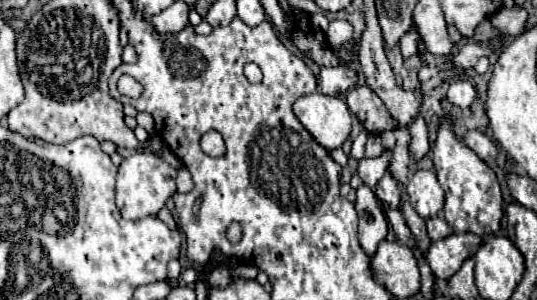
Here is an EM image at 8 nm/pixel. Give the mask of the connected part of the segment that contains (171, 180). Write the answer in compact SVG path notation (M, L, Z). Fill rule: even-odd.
M137 151L131 157L123 159L115 181L115 203L121 217L129 221L137 221L149 215L157 215L161 207L167 203L167 199L177 193L175 177L177 177L177 171L155 153Z

